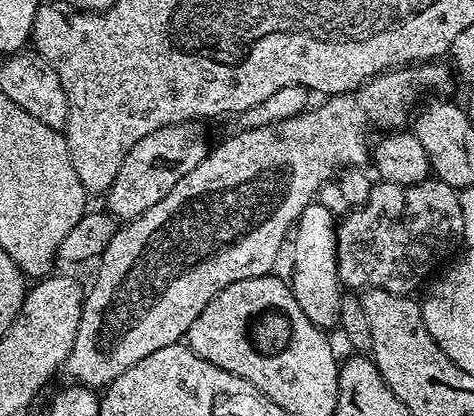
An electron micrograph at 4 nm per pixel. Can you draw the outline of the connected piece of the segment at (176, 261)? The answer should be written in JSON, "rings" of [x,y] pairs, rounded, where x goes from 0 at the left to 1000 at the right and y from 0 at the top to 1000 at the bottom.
{"rings":[[[914,142],[897,151],[876,151],[863,161],[825,166],[821,175],[800,175],[797,183],[783,195],[774,195],[764,212],[747,216],[745,224],[715,224],[698,231],[694,238],[681,240],[688,245],[673,262],[654,262],[648,272],[629,272],[622,281],[591,293],[580,310],[570,300],[557,303],[555,310],[519,310],[513,320],[502,320],[496,329],[464,341],[454,358],[449,351],[437,365],[430,385],[414,392],[414,401],[405,401],[405,411],[397,411],[397,421],[388,421],[388,430],[380,430],[380,440],[371,440],[371,450],[363,450],[363,459],[354,459],[354,469],[346,469],[346,478],[338,478],[338,488],[329,488],[329,498],[312,498],[312,507],[304,507],[283,529],[268,531],[255,546],[243,548],[228,594],[205,630],[205,637],[209,635],[207,659],[198,666],[198,688],[186,695],[179,707],[169,786],[160,786],[160,815],[152,825],[152,844],[139,865],[137,894],[148,894],[156,911],[169,911],[177,928],[222,930],[253,901],[262,901],[262,892],[270,892],[270,882],[295,873],[295,863],[304,863],[304,853],[321,853],[321,844],[338,844],[338,834],[378,827],[405,786],[414,757],[422,757],[422,748],[430,748],[430,738],[439,738],[439,728],[464,700],[473,700],[473,690],[481,690],[492,675],[504,675],[506,671],[563,663],[576,649],[570,644],[586,627],[586,606],[593,603],[595,587],[605,587],[629,519],[650,498],[654,486],[660,486],[673,471],[669,469],[671,452],[705,413],[711,418],[724,401],[764,401],[770,399],[770,387],[774,394],[785,368],[783,351],[778,346],[772,351],[772,327],[778,325],[781,310],[806,310],[797,315],[846,313],[854,303],[848,298],[857,288],[857,298],[867,288],[869,269],[865,272],[865,260],[880,248],[882,231],[897,214],[932,214],[947,200],[949,175],[954,185],[951,159],[947,154],[941,154],[943,159],[924,154],[932,151]]]}

